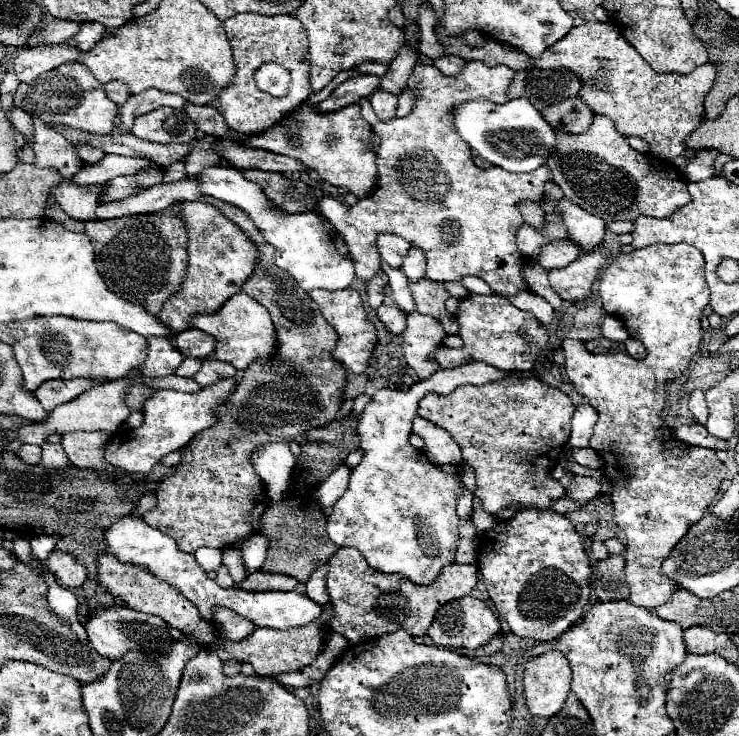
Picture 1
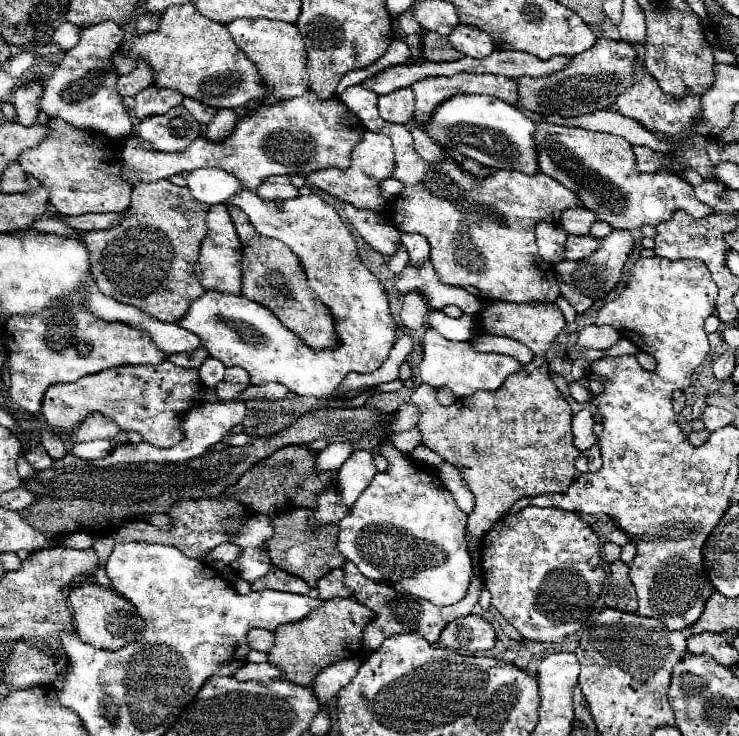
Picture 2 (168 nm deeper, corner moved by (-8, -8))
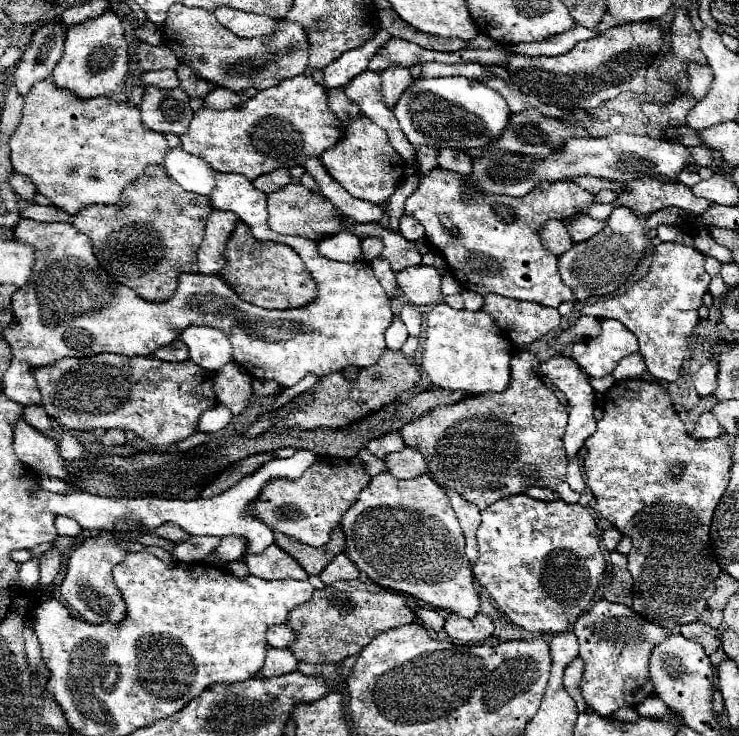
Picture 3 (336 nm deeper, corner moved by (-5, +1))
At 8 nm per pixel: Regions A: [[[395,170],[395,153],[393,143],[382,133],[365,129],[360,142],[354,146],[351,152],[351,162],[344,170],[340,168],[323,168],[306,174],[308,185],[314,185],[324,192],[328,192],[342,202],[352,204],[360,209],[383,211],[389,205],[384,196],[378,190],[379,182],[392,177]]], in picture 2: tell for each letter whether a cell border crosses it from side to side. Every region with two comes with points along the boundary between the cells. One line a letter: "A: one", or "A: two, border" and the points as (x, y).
A: one

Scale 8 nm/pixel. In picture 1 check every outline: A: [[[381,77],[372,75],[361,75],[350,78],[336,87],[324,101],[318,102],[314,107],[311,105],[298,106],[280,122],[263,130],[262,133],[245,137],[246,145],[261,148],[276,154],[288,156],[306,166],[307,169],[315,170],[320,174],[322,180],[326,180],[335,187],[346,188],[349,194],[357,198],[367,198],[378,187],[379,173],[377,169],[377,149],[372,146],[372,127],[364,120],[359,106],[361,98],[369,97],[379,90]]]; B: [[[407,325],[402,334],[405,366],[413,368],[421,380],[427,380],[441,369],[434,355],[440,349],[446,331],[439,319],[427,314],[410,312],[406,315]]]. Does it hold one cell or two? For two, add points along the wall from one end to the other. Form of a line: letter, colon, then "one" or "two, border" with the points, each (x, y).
A: two, border (358, 103), (349, 103), (340, 109), (330, 112), (322, 112), (312, 107)
B: one

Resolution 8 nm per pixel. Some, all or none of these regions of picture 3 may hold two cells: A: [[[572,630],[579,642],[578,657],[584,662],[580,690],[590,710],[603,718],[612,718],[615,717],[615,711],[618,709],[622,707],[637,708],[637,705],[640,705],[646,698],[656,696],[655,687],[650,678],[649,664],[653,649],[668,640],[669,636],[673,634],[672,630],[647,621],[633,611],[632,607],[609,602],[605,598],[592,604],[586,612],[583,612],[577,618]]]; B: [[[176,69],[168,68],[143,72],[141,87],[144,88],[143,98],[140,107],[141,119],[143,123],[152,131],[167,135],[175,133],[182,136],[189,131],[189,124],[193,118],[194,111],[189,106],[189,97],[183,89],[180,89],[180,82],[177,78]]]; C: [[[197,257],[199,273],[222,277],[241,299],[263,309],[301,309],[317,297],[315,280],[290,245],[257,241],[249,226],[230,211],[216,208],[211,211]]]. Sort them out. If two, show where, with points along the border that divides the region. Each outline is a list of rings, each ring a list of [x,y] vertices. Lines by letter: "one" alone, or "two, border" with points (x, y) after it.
A: one
B: two, border (179, 87), (166, 89), (149, 86), (144, 88)
C: two, border (237, 219), (224, 248), (223, 254), (226, 267), (217, 274)

